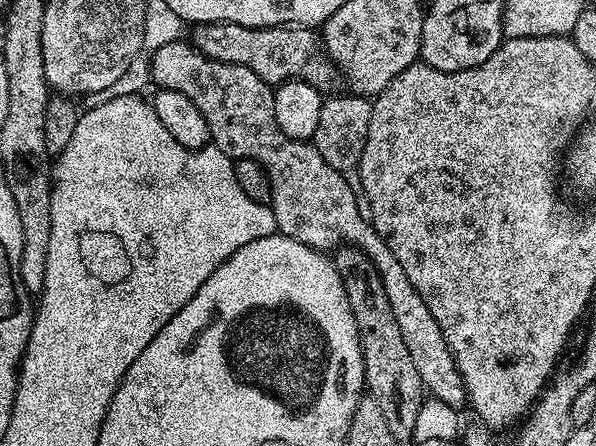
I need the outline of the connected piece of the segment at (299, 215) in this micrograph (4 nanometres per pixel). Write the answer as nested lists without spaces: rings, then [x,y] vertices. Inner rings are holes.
[[[188,41],[162,45],[153,50],[150,57],[151,82],[157,83],[155,86],[161,91],[174,89],[174,93],[182,93],[198,105],[202,117],[206,117],[215,147],[233,161],[252,159],[262,165],[270,177],[270,206],[279,234],[325,253],[344,244],[367,253],[378,269],[378,277],[382,277],[382,289],[386,289],[390,309],[394,309],[398,329],[406,340],[406,349],[410,349],[410,358],[418,368],[418,377],[422,377],[425,392],[446,405],[463,408],[466,403],[464,379],[458,373],[452,350],[434,313],[426,309],[426,301],[418,297],[418,289],[410,285],[410,277],[406,277],[398,257],[390,253],[384,238],[372,228],[371,222],[359,216],[359,198],[351,192],[345,176],[326,165],[322,153],[318,153],[311,142],[291,139],[282,133],[274,113],[274,91],[270,84],[262,81],[258,73],[250,73],[246,65],[206,57]]]

